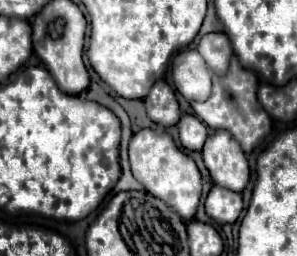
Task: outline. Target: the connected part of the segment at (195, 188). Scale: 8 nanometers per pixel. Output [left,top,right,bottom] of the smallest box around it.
[128,128,202,222]

